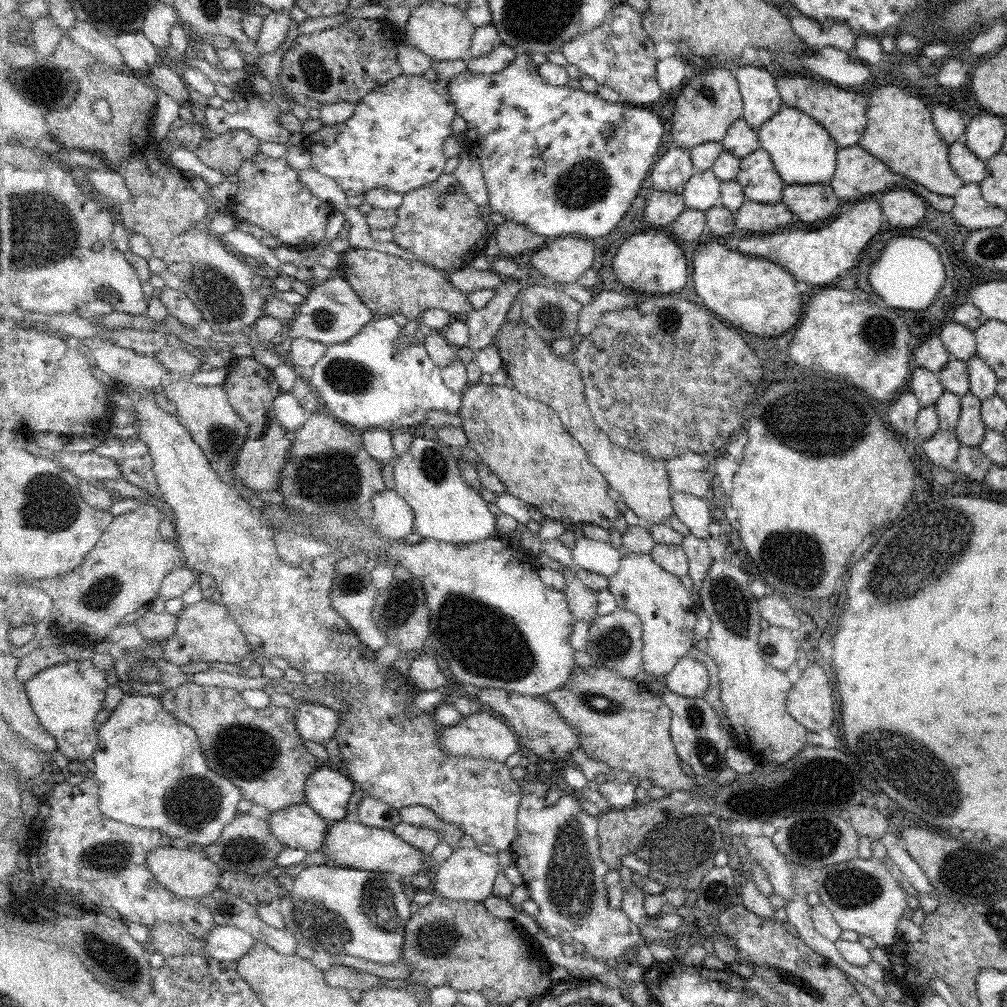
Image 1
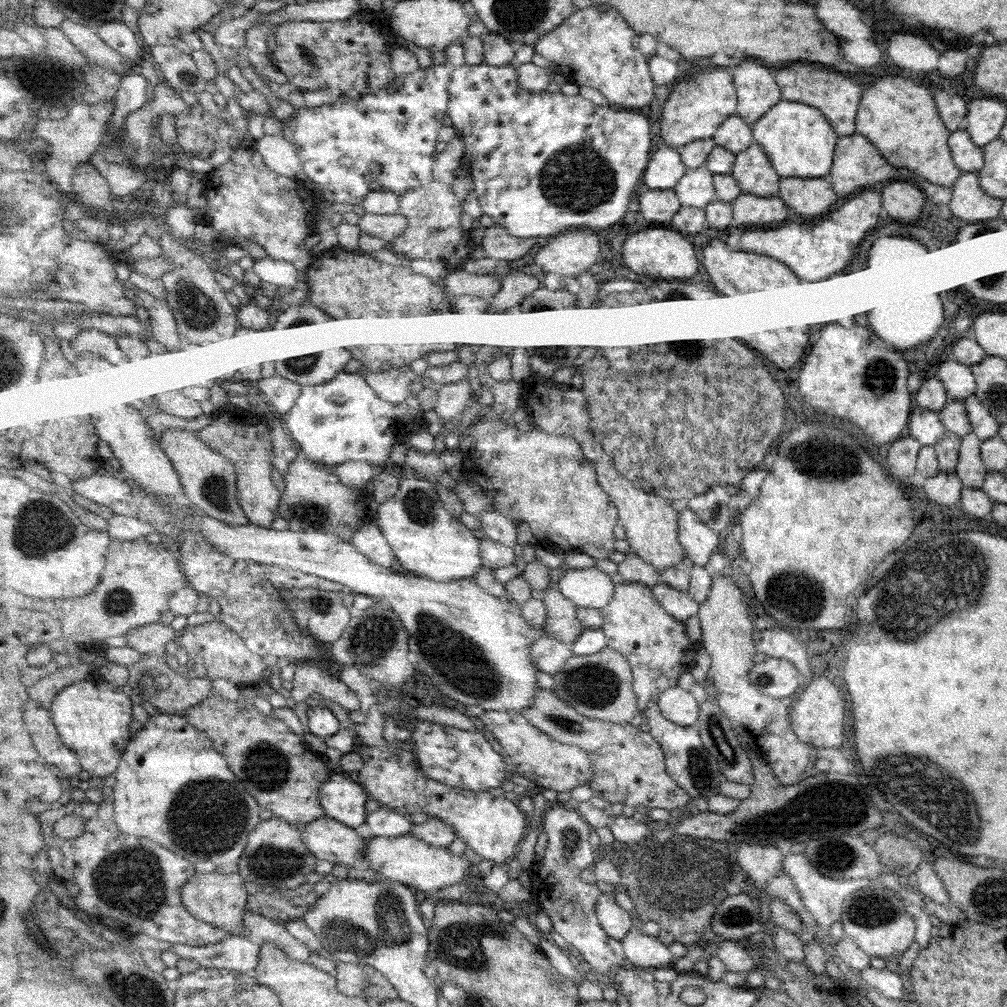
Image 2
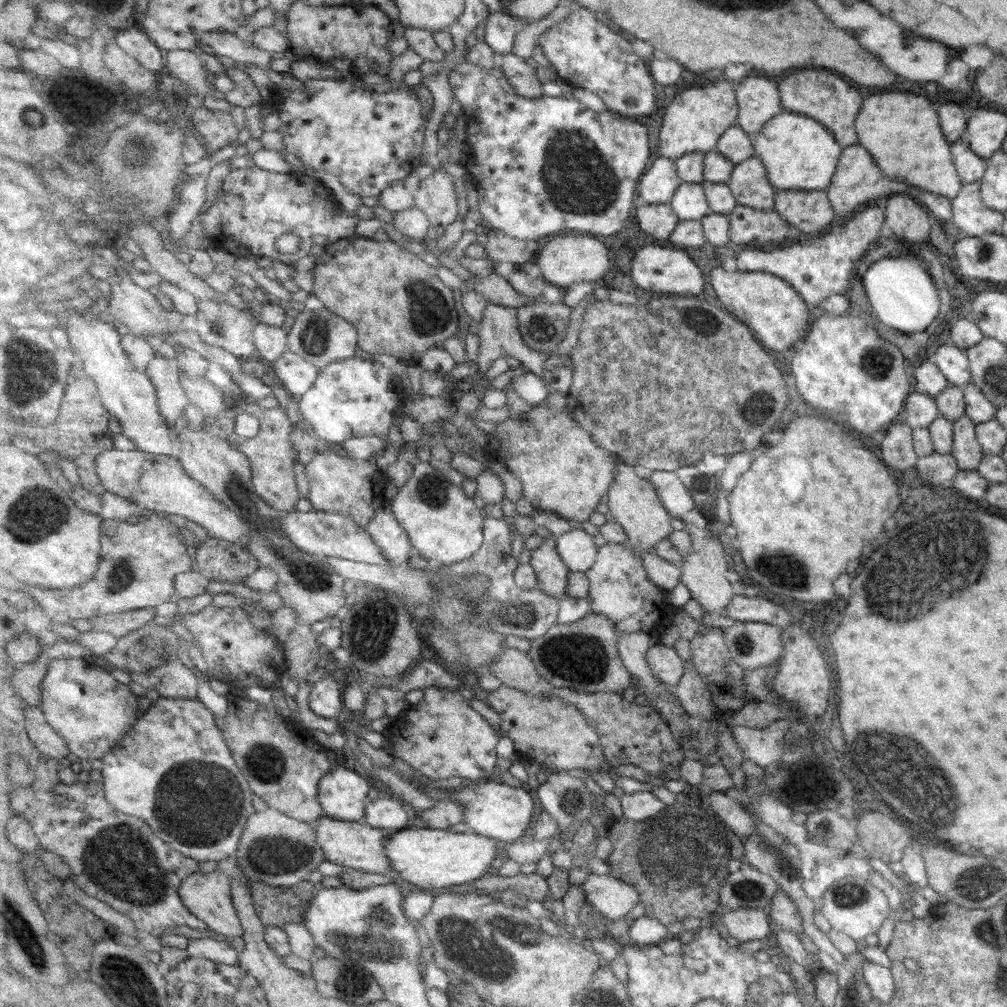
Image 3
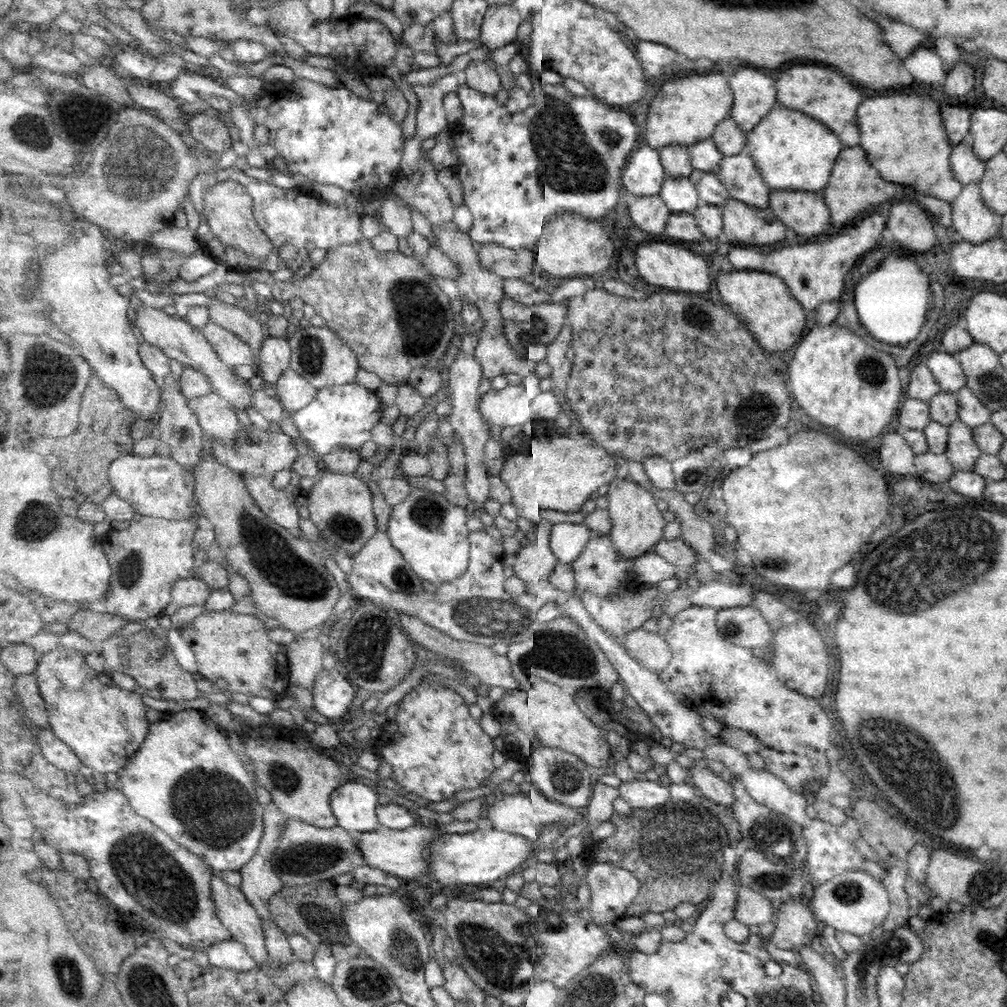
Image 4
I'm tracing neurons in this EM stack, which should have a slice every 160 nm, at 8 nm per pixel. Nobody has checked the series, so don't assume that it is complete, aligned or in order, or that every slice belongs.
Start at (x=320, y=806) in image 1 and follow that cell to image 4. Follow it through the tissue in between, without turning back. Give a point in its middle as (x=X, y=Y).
(x=355, y=806)

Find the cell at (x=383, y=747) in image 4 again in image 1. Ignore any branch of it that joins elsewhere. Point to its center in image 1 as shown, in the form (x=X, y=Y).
(x=478, y=736)

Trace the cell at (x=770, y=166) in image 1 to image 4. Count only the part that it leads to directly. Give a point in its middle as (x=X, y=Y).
(x=741, y=175)

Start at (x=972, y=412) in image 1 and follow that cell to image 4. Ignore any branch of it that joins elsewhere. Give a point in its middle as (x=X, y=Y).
(x=962, y=453)

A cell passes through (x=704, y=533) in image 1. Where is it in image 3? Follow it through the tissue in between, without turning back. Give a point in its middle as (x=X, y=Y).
(x=679, y=501)

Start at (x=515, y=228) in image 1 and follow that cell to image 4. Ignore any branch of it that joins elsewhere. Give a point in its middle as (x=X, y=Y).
(x=508, y=264)

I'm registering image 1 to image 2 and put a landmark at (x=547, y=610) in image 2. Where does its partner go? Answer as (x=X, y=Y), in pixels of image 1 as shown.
(x=557, y=576)

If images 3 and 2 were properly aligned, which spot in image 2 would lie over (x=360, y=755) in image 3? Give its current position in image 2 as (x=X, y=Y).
(x=364, y=765)

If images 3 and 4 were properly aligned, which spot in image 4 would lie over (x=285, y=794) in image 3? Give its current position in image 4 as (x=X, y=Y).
(x=295, y=799)

